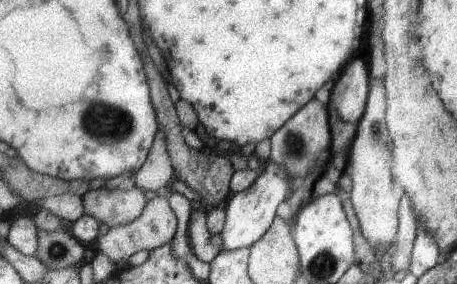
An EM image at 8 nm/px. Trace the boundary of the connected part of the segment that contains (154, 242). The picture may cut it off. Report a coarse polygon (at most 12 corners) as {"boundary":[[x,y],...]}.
{"boundary":[[166,196],[148,199],[131,222],[97,237],[114,263],[171,241],[176,216]]}

